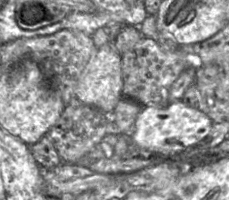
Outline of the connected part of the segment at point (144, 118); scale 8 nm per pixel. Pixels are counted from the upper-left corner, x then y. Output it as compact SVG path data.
M181 100L163 106L141 108L130 131L134 142L142 149L162 157L175 157L192 148L210 133L213 121L200 109L186 106Z

